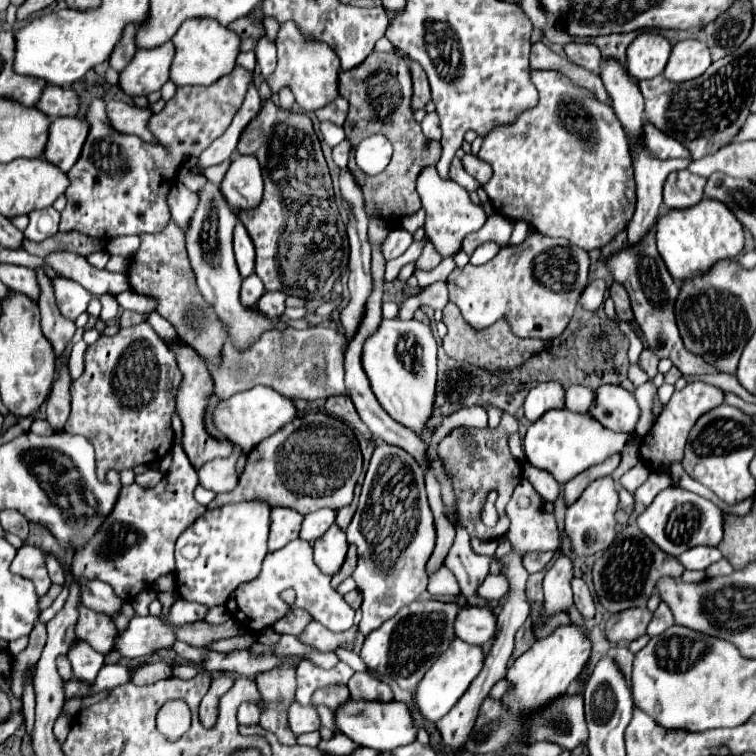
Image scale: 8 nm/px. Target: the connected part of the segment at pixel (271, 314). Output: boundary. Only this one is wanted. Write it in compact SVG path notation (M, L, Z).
M281 291L263 293L263 297L257 301L257 309L269 319L277 319L285 311L285 295Z

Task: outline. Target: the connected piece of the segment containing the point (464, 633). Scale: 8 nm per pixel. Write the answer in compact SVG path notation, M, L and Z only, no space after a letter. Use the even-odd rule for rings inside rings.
M463 607L455 621L455 635L467 643L483 645L495 637L497 617L487 607Z

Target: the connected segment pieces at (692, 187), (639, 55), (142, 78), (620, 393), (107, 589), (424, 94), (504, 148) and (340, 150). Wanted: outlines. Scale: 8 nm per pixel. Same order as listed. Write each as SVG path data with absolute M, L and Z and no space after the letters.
M687 169L671 173L663 195L665 195L665 207L667 209L689 209L697 205L703 199L703 187L705 187L705 177L693 175Z
M639 33L627 47L627 69L637 81L653 79L663 73L669 53L671 43L661 33Z
M163 43L155 49L139 49L135 59L121 73L121 89L127 95L149 95L159 91L169 81L171 61L175 57L173 43Z
M601 385L595 391L591 415L599 419L607 429L619 433L633 433L641 409L631 391L621 385Z
M83 581L81 591L83 591L83 605L87 609L91 609L95 613L103 613L107 617L113 617L115 613L119 613L125 603L119 595L115 595L111 585L107 585L103 581L87 581L87 583Z
M409 61L411 65L411 73L413 73L413 101L411 101L411 109L423 109L431 95L429 95L429 83L427 83L427 75L423 73L423 67L415 61Z
M531 71L531 81L539 91L539 103L523 111L513 125L493 129L481 145L477 157L493 167L493 177L483 189L497 213L513 221L523 219L543 235L565 237L585 251L599 249L627 229L627 221L635 211L631 151L623 127L609 105L597 101L593 93L571 83L559 71Z
M343 139L337 147L333 147L333 159L335 159L335 163L337 163L341 169L347 165L347 155L349 155L351 149L353 149L353 145L351 145L347 139Z

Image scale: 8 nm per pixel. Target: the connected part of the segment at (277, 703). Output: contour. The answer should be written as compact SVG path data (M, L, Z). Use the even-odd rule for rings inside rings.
M287 663L259 673L255 683L259 685L259 693L265 703L259 725L275 733L283 745L295 745L295 735L287 721L287 709L295 701L295 665Z

